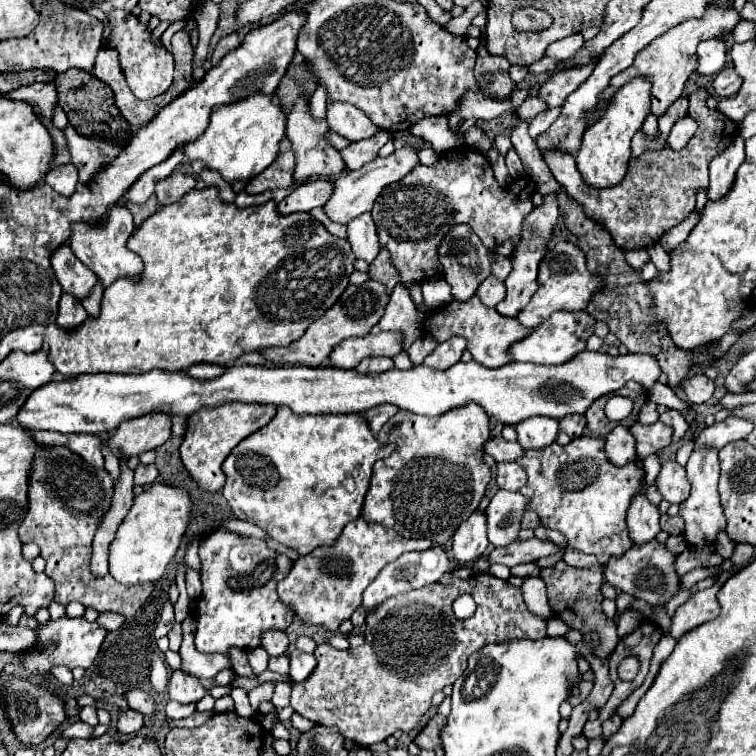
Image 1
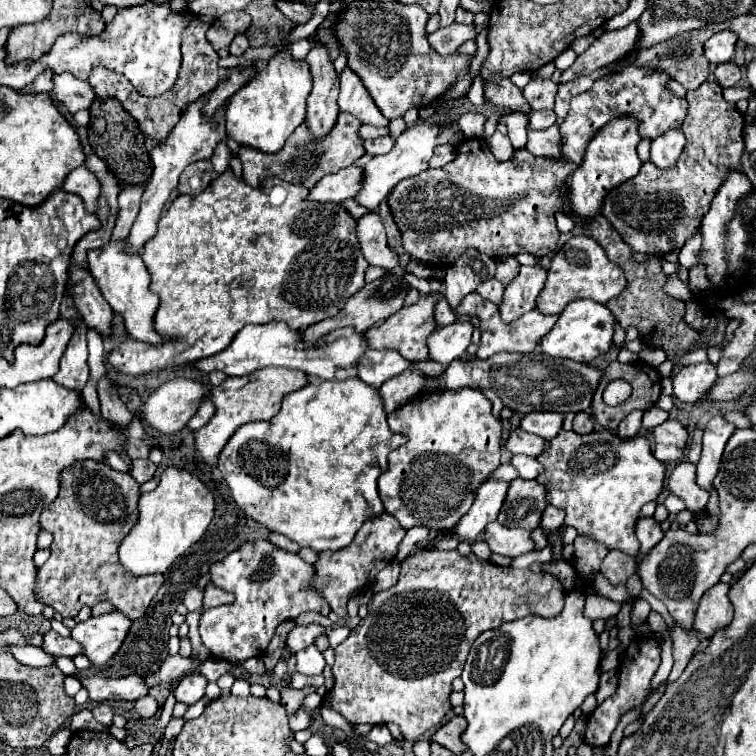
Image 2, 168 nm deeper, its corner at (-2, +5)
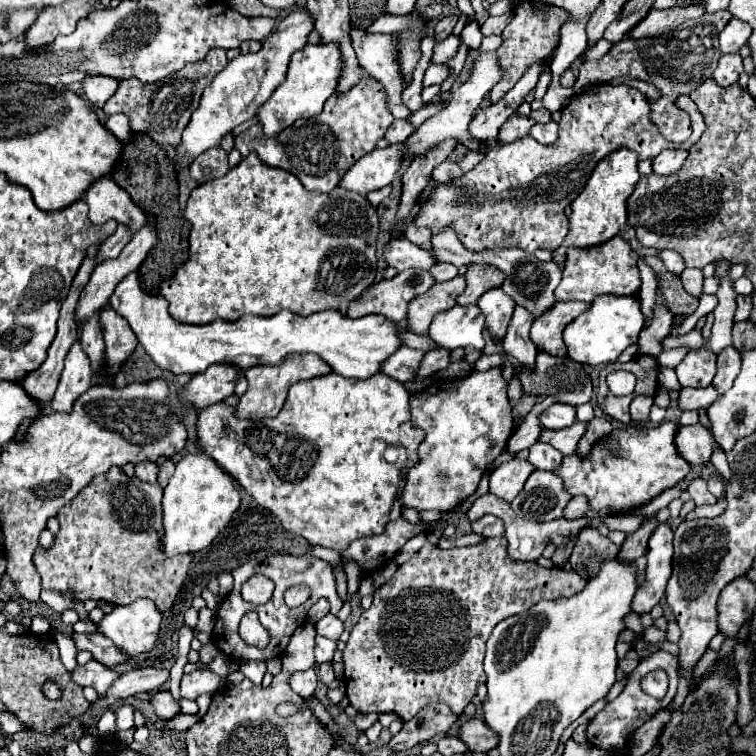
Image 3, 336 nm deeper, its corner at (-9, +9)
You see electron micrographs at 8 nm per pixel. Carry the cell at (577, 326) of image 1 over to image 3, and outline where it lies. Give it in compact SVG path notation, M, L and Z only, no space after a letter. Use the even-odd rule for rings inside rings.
M598 296L590 308L580 314L574 322L570 322L564 330L564 342L568 348L568 356L580 364L608 364L614 362L628 346L636 344L640 330L644 328L646 318L640 308L640 300L636 296Z

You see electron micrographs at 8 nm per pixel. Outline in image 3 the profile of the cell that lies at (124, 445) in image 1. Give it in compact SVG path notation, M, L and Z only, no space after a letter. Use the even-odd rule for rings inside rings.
M214 364L206 372L192 376L188 386L180 392L180 400L188 402L196 410L210 404L222 402L234 394L240 368L230 368L230 364Z

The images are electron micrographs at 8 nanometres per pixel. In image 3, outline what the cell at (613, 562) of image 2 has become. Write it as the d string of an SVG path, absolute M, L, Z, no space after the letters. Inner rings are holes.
M646 518L646 522L640 524L640 528L632 534L626 536L622 548L620 548L620 554L618 554L618 560L622 562L634 562L636 558L644 556L646 554L646 548L648 548L648 540L652 536L652 532L658 528L658 520L656 518Z

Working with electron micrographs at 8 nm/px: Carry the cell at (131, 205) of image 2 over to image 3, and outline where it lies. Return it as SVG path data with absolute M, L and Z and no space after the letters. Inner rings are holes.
M120 224L118 230L116 230L106 242L102 242L102 244L98 246L98 252L96 252L96 264L104 262L104 260L108 260L108 258L118 258L120 252L122 252L122 248L130 242L130 236L132 236L130 230L124 228L124 226Z

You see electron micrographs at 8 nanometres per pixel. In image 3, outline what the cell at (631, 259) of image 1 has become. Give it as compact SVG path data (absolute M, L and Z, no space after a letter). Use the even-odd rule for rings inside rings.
M686 268L686 284L684 288L694 294L694 296L702 296L702 284L704 284L704 272L700 268Z

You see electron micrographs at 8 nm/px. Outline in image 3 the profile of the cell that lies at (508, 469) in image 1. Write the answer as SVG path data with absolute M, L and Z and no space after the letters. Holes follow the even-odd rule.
M536 442L532 448L530 448L530 456L528 460L540 468L540 470L556 470L562 462L562 454L552 448L550 444L544 444L544 442Z

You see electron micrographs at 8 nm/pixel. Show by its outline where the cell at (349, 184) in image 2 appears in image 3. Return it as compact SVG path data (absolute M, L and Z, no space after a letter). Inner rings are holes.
M390 144L388 148L376 148L362 156L342 178L340 186L358 194L368 194L382 186L388 186L404 162L404 144Z

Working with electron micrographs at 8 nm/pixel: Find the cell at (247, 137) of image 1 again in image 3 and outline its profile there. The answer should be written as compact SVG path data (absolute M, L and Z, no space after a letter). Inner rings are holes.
M308 44L302 52L292 56L286 80L274 90L274 94L258 108L258 120L264 126L266 136L276 136L298 118L310 118L322 112L324 102L336 92L342 78L342 52L338 44Z

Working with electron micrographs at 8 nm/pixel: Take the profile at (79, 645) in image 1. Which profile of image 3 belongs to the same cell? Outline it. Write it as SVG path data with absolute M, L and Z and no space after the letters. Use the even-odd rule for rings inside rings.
M136 600L130 606L116 606L98 624L98 630L128 656L138 656L156 646L160 622L162 614L152 600Z

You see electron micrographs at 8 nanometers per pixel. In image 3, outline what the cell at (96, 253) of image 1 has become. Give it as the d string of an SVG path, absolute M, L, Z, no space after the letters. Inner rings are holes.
M132 272L128 274L114 290L114 294L110 296L110 304L112 308L128 320L130 328L134 330L138 342L144 346L144 350L152 356L152 360L162 368L162 370L170 370L174 374L198 374L204 372L208 366L212 364L236 364L242 370L250 368L250 366L258 366L258 364L280 364L288 354L300 352L314 352L318 356L322 356L322 360L326 360L332 370L336 374L342 374L344 378L370 378L376 372L380 372L380 366L384 364L384 360L388 356L392 356L404 342L400 340L400 326L392 320L388 320L382 314L372 314L372 316L362 316L362 318L348 318L346 314L338 312L338 310L326 310L326 312L316 312L310 316L298 316L290 310L282 310L274 316L242 316L234 322L228 320L216 320L210 324L202 324L202 326L192 326L192 324L182 324L176 322L170 314L168 314L168 302L162 296L152 296L146 294L140 288L138 282L138 274Z

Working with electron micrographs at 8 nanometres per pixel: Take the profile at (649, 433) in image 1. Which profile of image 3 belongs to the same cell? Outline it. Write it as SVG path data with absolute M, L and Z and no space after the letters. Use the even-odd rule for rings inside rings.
M702 424L682 426L676 434L676 446L684 460L688 460L690 464L708 464L712 452L720 448L710 430Z

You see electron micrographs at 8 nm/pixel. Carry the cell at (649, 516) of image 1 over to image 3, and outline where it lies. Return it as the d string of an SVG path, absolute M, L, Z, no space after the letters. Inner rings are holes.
M660 524L648 542L648 566L646 580L638 588L632 610L636 614L648 614L666 594L666 584L670 580L670 560L672 560L672 530L668 524Z

